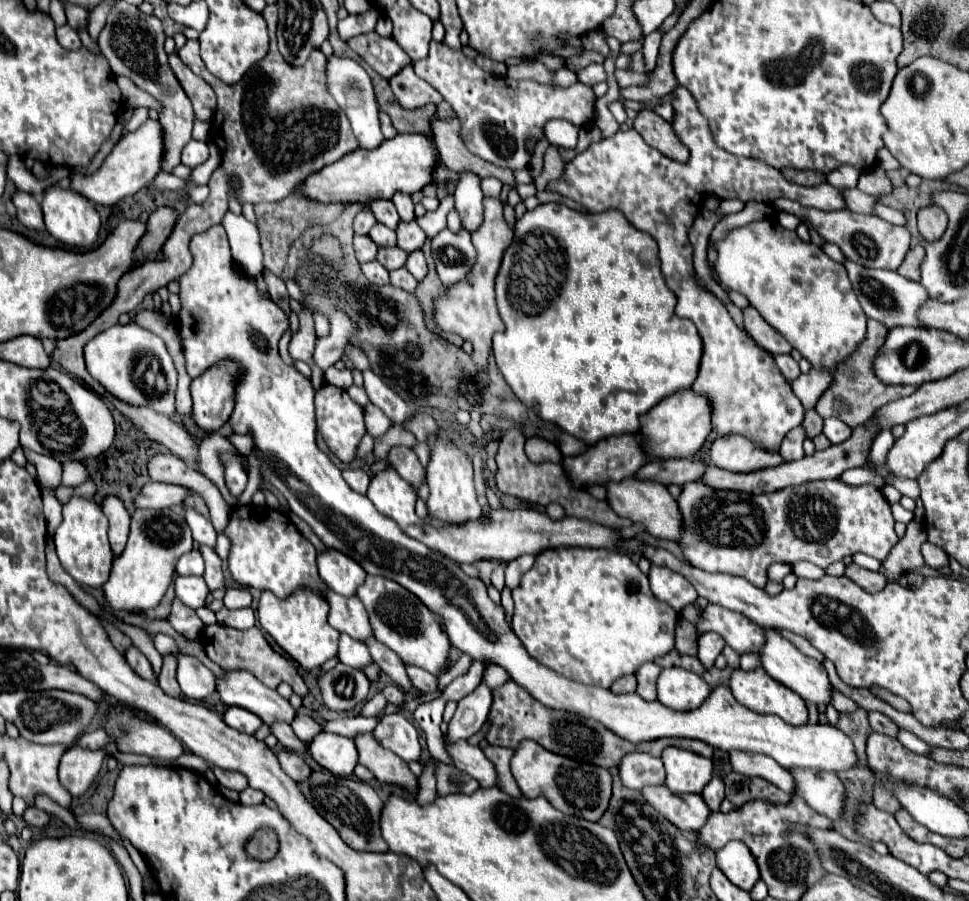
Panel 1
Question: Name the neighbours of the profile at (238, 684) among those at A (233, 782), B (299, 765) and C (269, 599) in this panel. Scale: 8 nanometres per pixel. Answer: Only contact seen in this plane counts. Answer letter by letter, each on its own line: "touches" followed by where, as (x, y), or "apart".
A: apart
B: apart
C: apart

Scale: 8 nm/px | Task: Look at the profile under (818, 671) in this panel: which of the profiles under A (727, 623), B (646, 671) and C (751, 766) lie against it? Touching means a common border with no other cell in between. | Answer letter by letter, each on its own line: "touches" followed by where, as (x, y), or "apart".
A: touches (765, 641)
B: apart
C: apart

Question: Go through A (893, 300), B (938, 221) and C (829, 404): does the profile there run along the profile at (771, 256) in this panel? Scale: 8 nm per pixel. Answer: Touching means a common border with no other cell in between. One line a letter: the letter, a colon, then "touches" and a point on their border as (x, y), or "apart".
A: touches (854, 291)
B: apart
C: touches (840, 362)

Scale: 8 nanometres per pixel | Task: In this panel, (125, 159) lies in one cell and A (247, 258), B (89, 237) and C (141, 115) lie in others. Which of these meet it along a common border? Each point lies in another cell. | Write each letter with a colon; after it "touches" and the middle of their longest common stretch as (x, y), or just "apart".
A: apart
B: touches (82, 195)
C: touches (139, 127)

